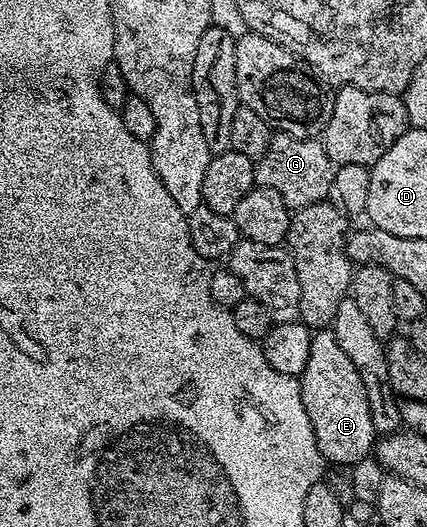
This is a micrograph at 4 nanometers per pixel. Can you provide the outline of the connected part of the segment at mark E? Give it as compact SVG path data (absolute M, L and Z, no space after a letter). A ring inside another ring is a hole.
M321 328L313 334L307 368L299 375L303 408L311 420L317 447L326 463L351 468L359 460L370 457L375 446L369 401L363 380L355 372L355 364L339 348L332 329Z

